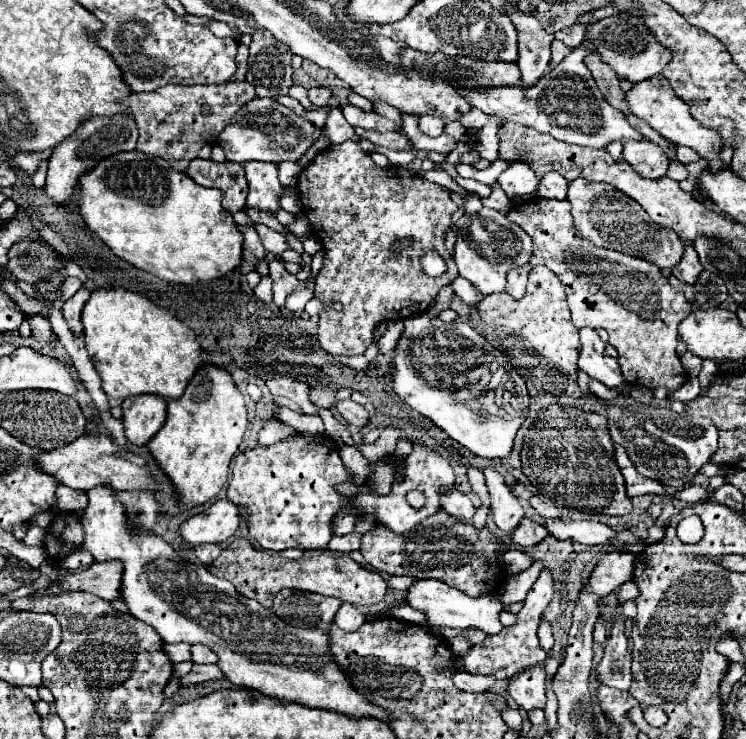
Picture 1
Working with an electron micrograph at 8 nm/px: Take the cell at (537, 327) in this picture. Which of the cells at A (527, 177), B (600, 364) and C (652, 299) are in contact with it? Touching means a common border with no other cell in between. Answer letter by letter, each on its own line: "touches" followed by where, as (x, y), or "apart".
A: apart
B: touches (577, 361)
C: touches (564, 291)

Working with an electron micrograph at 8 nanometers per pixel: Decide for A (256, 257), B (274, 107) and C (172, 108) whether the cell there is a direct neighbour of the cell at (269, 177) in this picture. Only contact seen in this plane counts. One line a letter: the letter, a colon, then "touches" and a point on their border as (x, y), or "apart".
A: apart
B: touches (260, 161)
C: apart

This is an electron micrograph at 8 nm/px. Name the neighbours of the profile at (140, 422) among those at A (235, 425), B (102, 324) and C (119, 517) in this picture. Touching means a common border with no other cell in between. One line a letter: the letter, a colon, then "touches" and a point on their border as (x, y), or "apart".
A: touches (163, 423)
B: touches (144, 394)
C: apart

